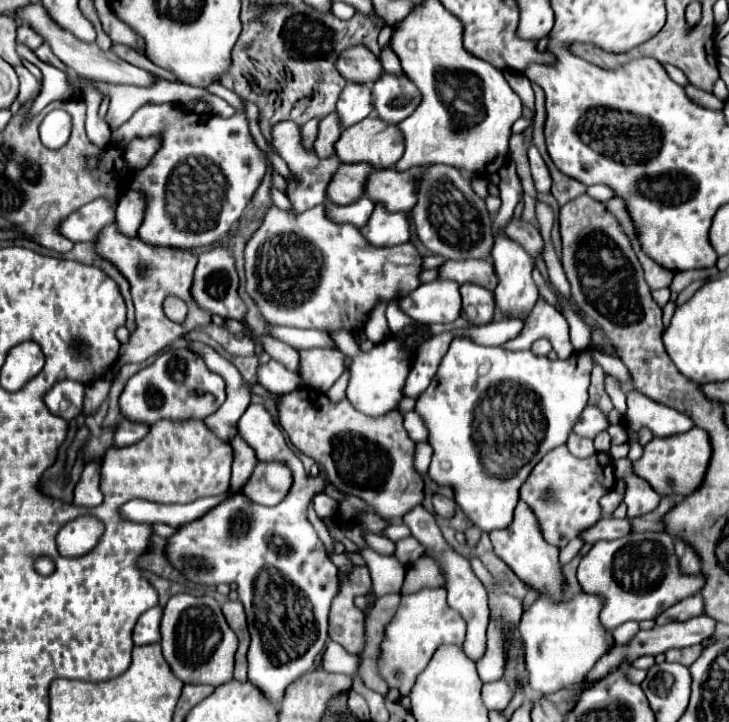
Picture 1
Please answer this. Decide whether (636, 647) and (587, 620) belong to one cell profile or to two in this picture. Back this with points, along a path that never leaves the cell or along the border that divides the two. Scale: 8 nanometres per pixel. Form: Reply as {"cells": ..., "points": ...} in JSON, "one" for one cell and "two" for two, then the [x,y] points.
{"cells":"two","points":[[583,682],[590,669],[594,668],[600,657],[615,642]]}

